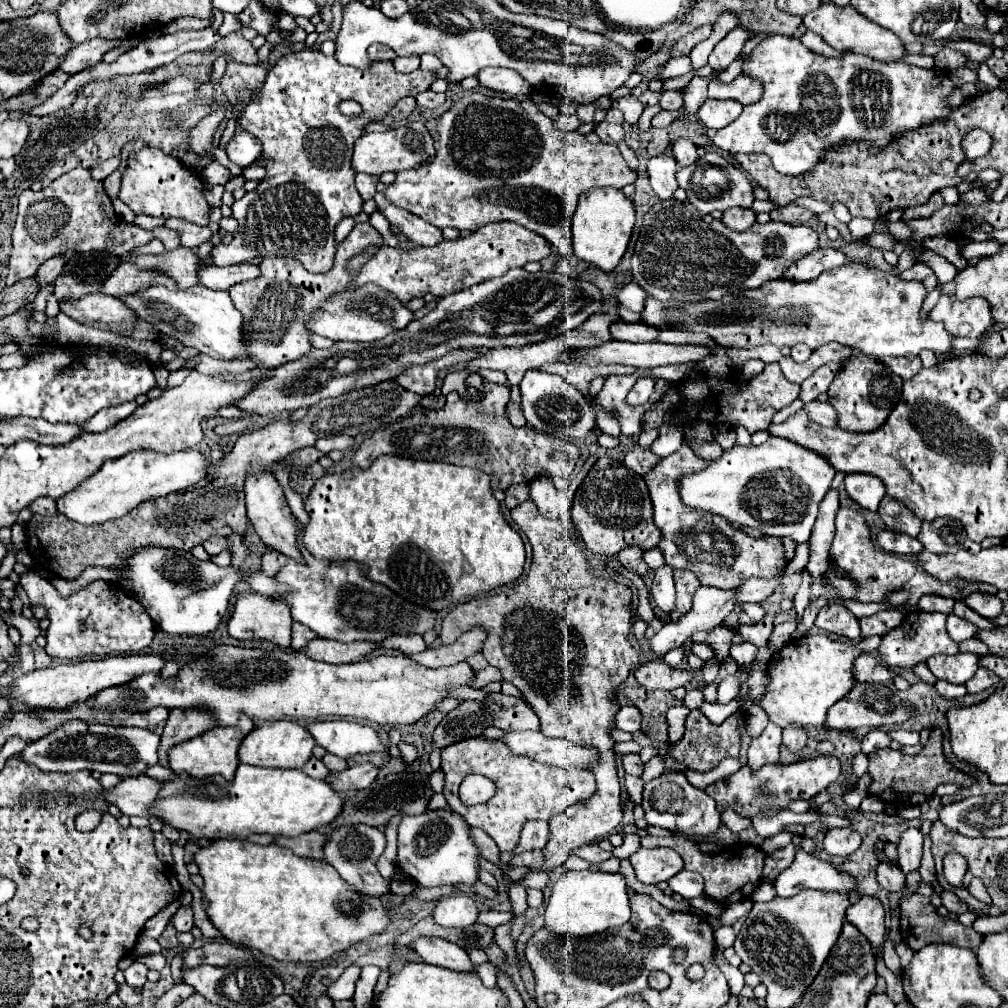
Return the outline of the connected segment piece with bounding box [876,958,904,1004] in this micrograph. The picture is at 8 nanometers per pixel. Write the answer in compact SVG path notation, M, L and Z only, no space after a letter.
M878 958L876 970L878 970L878 976L882 976L882 978L886 980L886 994L892 996L892 1002L896 1002L896 1004L902 1002L902 1000L904 1000L904 990L902 990L902 980L900 980L900 976L892 974L892 972L884 966L882 958Z

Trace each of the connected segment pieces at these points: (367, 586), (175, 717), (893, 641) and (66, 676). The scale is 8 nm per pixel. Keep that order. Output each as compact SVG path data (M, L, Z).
M273 464L271 470L283 487L284 494L293 515L301 523L301 531L297 537L298 548L302 552L304 562L288 558L282 570L274 576L276 584L288 586L288 592L276 594L270 598L282 600L292 608L292 616L296 622L314 630L320 638L332 638L338 642L356 642L356 640L372 640L380 642L388 636L396 634L424 634L434 626L436 612L428 612L420 606L408 604L404 598L396 596L382 584L374 584L366 580L364 568L352 560L318 560L308 552L302 544L304 529L309 516L304 509L304 502L289 484L290 467L287 464Z
M170 710L164 732L162 732L162 742L158 748L158 758L164 768L170 766L168 760L168 750L180 742L190 740L192 736L200 736L206 730L210 730L212 716L204 716L204 712L180 712L180 710Z
M916 610L906 614L900 628L888 632L888 636L882 636L882 644L878 648L882 662L888 668L912 668L918 662L926 662L934 654L956 654L958 644L946 634L944 624L946 624L946 616L940 616L940 612L928 614Z
M134 654L134 656L112 656L104 660L84 660L76 664L58 664L44 670L32 670L22 676L18 676L10 686L6 686L6 692L2 694L8 700L22 702L26 706L50 706L50 708L66 708L68 704L76 700L86 700L88 696L94 696L98 690L108 686L124 684L138 674L144 672L160 672L164 666L164 658L154 654Z

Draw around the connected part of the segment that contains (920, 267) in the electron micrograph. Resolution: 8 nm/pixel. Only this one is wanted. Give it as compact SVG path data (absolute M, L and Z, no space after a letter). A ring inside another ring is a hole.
M916 262L910 270L904 270L904 272L900 274L900 278L902 278L902 280L922 282L928 292L932 292L934 286L936 286L936 276L934 276L934 272L932 272L926 264L922 264L922 262Z

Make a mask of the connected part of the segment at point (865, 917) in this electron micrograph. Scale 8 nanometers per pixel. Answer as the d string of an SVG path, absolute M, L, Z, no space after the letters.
M860 896L860 900L846 910L846 920L852 922L874 948L884 942L884 906L878 898Z

